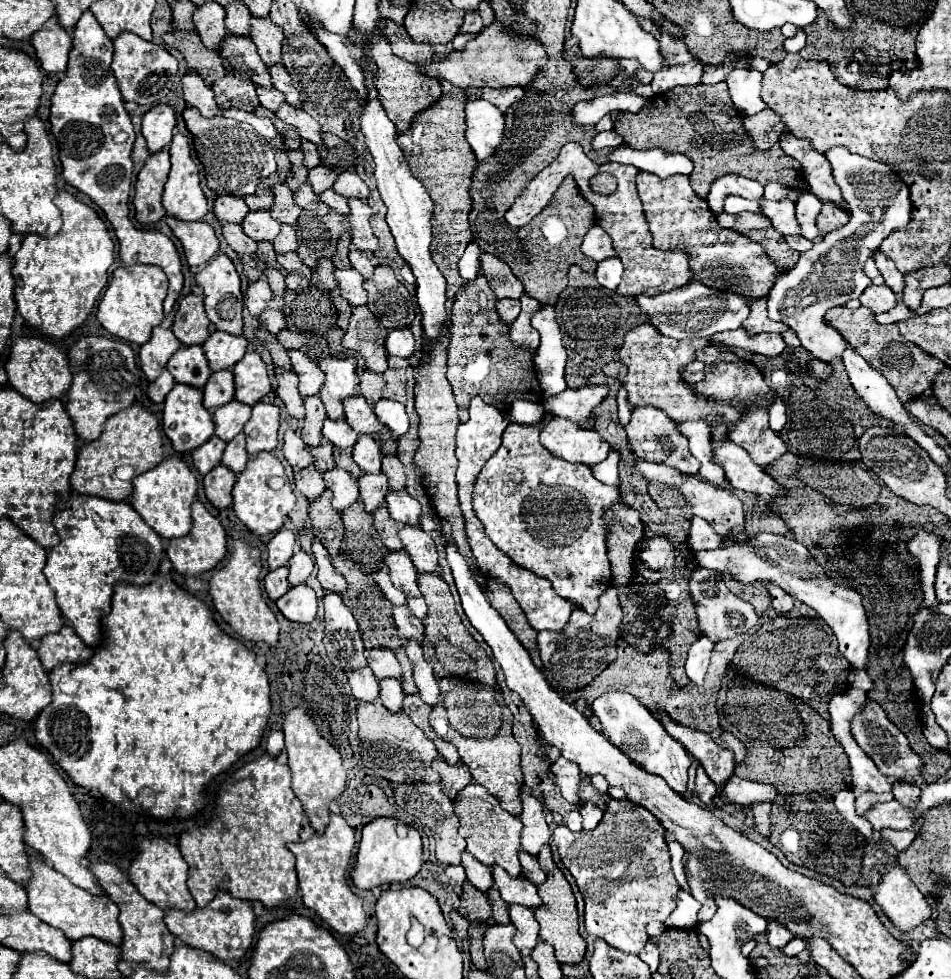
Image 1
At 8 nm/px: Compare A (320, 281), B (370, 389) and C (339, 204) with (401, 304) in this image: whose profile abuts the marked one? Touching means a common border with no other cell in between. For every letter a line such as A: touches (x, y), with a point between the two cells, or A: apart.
A: apart
B: apart
C: apart

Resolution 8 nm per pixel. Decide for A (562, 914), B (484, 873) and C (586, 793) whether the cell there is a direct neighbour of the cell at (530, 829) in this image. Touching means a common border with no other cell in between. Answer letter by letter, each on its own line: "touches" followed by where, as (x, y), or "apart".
A: touches (541, 849)
B: apart
C: apart

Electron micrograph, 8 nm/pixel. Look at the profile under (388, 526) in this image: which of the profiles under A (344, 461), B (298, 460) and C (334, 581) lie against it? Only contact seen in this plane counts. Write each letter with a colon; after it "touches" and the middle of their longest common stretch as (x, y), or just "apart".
A: apart
B: apart
C: apart

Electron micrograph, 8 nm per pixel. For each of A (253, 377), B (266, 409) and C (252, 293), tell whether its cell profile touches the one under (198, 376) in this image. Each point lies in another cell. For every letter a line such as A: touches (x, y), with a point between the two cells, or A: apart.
A: apart
B: apart
C: apart

